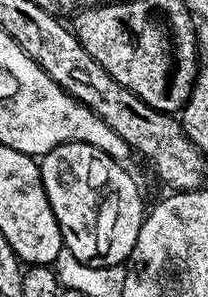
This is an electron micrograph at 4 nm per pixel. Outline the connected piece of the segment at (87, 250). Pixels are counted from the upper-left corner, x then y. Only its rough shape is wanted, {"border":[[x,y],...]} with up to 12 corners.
{"border":[[80,141],[40,160],[64,248],[124,264],[143,226],[122,162]]}

